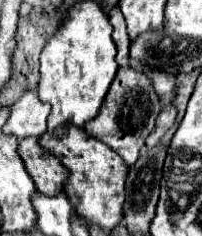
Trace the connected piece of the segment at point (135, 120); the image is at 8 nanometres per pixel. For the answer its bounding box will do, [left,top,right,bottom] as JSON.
[85,67,161,167]

